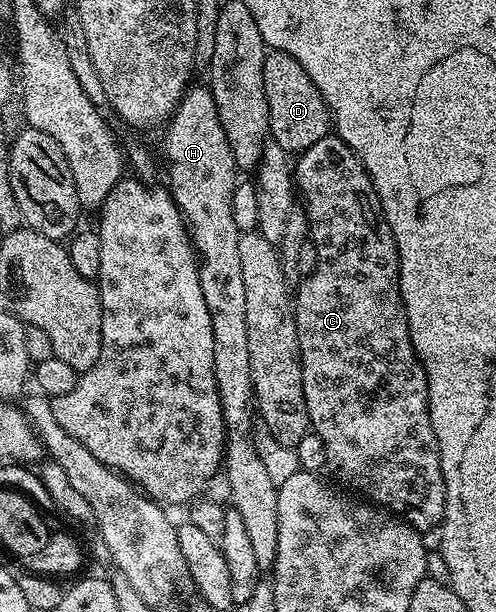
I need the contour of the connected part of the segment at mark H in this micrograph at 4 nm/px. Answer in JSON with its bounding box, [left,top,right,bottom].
[164,86,278,573]

